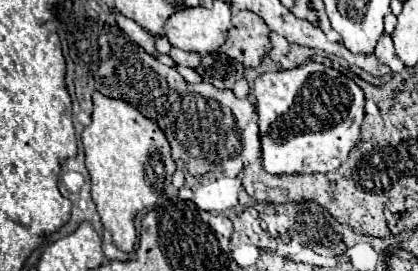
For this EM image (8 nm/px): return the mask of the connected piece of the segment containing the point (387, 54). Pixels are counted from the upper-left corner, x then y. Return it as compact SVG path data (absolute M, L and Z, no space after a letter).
M384 34L384 36L378 40L374 56L376 56L382 64L388 64L388 62L394 58L394 46L392 46L392 38L390 38L388 34Z

